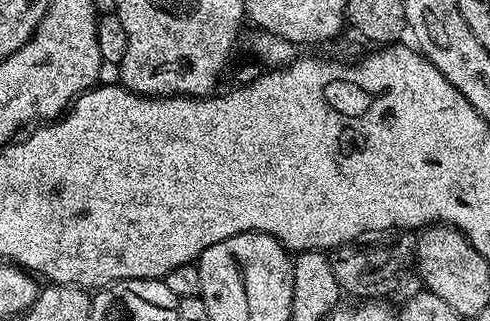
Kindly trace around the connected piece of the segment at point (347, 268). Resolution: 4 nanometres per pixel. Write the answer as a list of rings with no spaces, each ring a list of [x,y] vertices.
[[[400,233],[397,236],[397,239],[380,243],[377,247],[345,245],[327,252],[330,269],[334,269],[334,277],[345,296],[353,295],[356,301],[384,301],[389,298],[387,295],[399,289],[404,274],[413,270],[417,236],[412,233]]]

